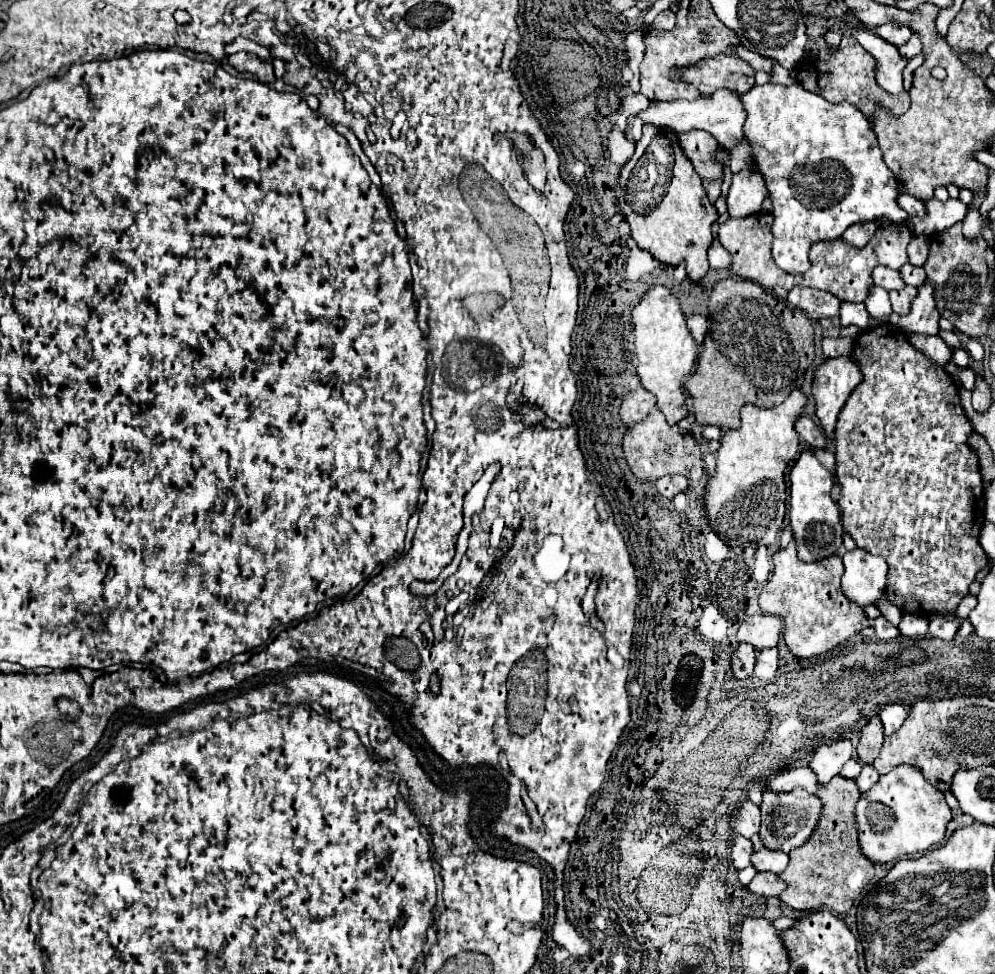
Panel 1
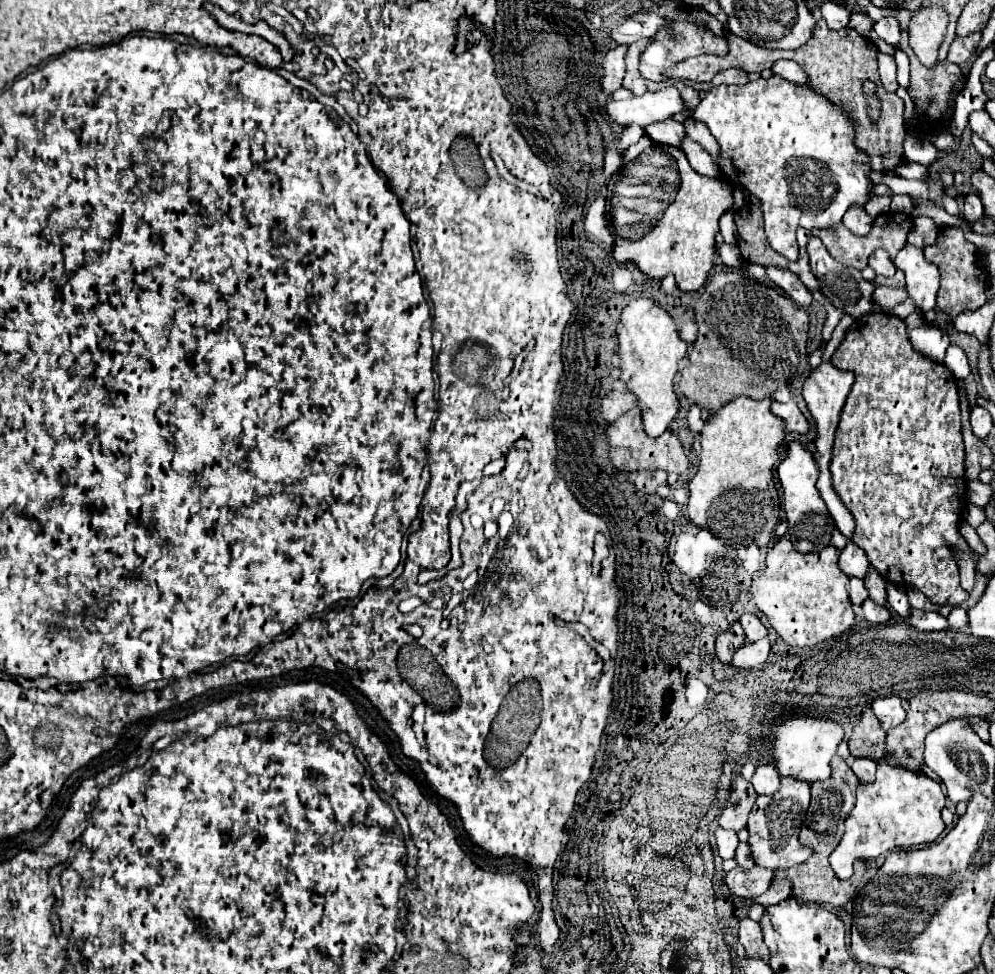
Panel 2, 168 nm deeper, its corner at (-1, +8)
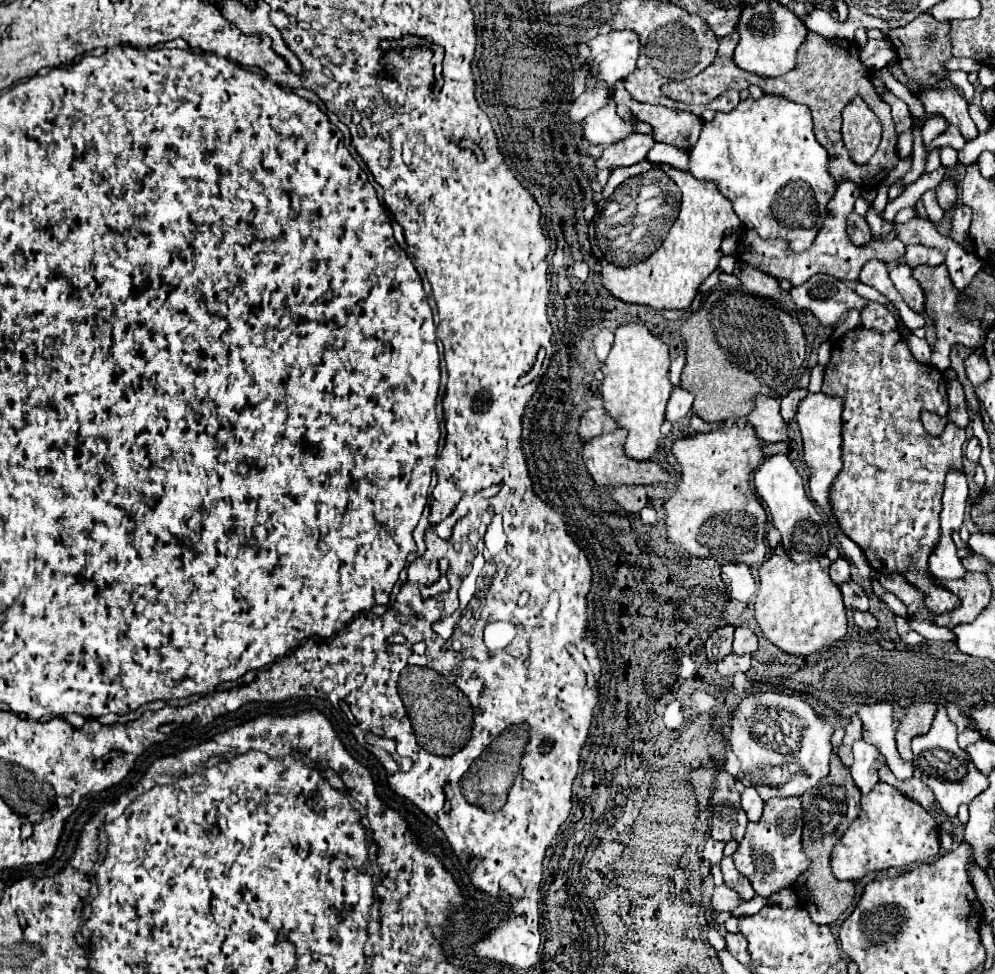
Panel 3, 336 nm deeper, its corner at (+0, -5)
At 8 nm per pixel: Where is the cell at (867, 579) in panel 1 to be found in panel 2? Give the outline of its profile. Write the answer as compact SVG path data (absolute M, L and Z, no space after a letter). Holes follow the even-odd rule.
M848 542L844 546L844 550L838 556L838 566L846 576L856 576L856 578L864 578L868 572L868 558L862 550L858 550L858 546L854 546L854 542Z

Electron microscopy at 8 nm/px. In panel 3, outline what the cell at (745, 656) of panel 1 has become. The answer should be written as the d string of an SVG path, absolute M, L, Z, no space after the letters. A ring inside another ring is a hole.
M723 627L723 629L717 629L717 631L713 631L709 635L709 639L705 643L705 651L707 651L709 661L719 663L719 661L723 661L731 653L733 631L735 631L735 627Z

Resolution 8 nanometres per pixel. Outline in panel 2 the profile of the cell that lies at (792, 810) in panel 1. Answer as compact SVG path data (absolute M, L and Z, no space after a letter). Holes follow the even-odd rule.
M782 778L780 790L772 796L758 796L750 818L748 818L748 844L754 854L754 862L762 868L770 870L786 870L792 866L798 866L805 862L812 853L807 853L807 848L800 846L798 834L802 828L802 820L806 814L806 808L810 804L810 784L796 780L796 778Z

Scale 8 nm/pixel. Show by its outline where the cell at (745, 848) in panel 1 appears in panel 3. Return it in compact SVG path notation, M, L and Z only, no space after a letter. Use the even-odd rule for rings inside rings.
M709 839L709 841L705 843L703 857L705 857L711 865L719 865L719 863L721 863L721 859L725 857L725 855L723 855L723 849L725 849L725 843L723 843L723 841Z

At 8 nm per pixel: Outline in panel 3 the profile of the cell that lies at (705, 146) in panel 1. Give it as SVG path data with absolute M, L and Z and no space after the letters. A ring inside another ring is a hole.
M633 133L631 137L605 147L601 159L597 161L597 169L605 169L605 167L615 169L615 167L627 167L627 165L645 161L653 145L655 145L655 139L651 135Z

